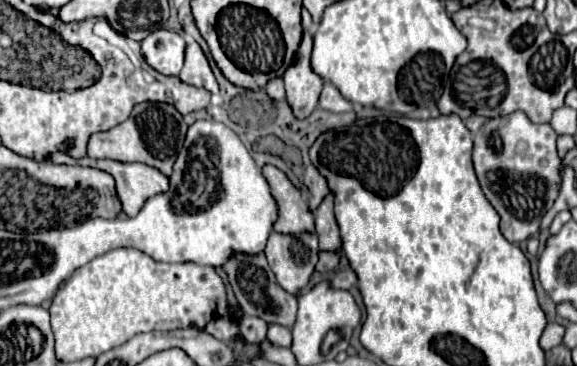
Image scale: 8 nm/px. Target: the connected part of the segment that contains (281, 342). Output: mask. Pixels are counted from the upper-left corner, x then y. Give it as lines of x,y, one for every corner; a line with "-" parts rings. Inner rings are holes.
271,326
269,336
267,336
275,346
279,348
291,348
291,330
283,326

